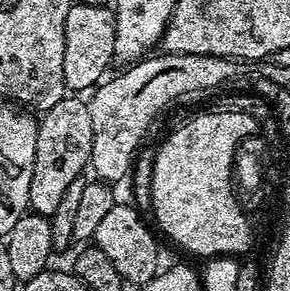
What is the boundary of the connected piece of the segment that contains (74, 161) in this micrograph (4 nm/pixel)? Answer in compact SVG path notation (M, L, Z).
M67 94L37 120L35 166L31 170L29 208L36 215L51 217L71 182L82 179L91 158L91 114L80 95Z

